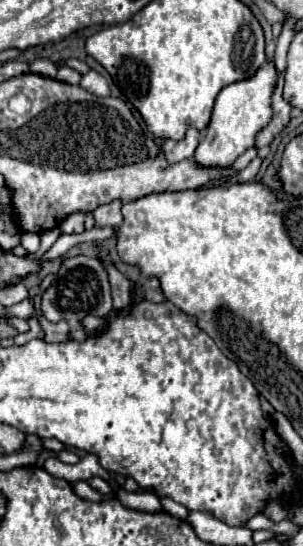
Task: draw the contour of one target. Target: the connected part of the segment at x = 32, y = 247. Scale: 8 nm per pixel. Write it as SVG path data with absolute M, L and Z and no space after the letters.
M23 233L21 235L21 245L25 247L27 253L35 253L40 247L40 235L36 233Z

